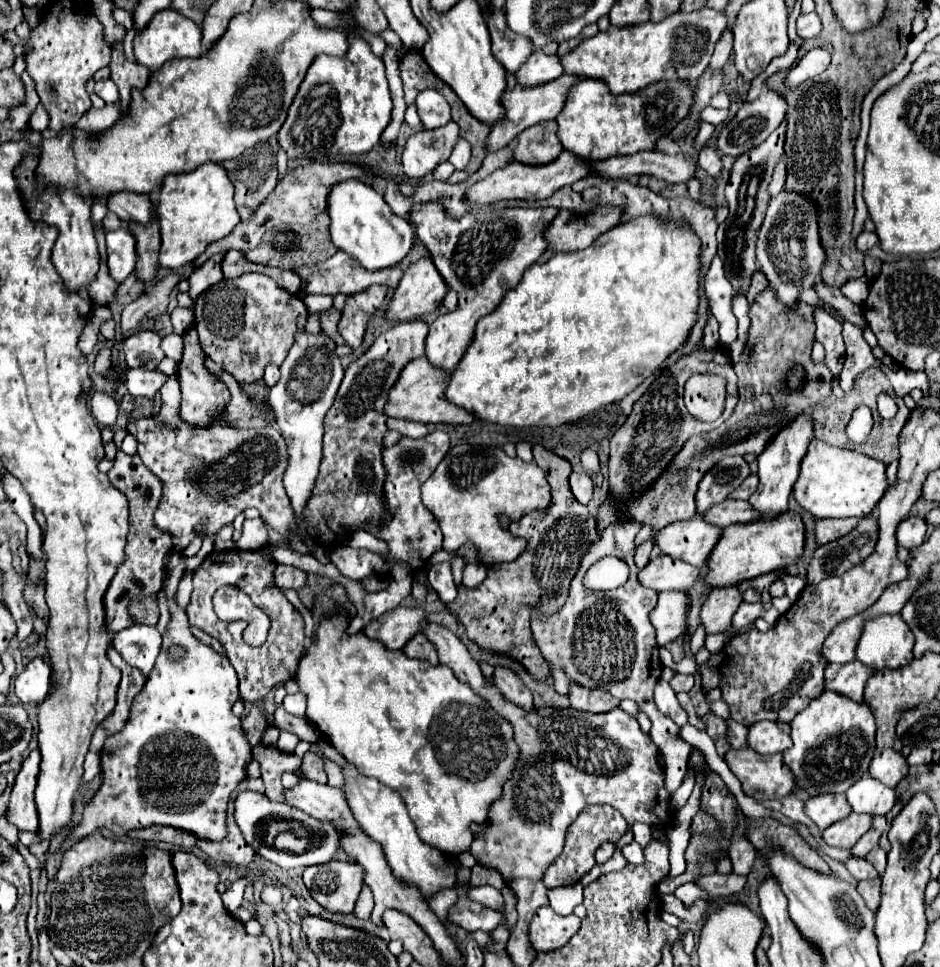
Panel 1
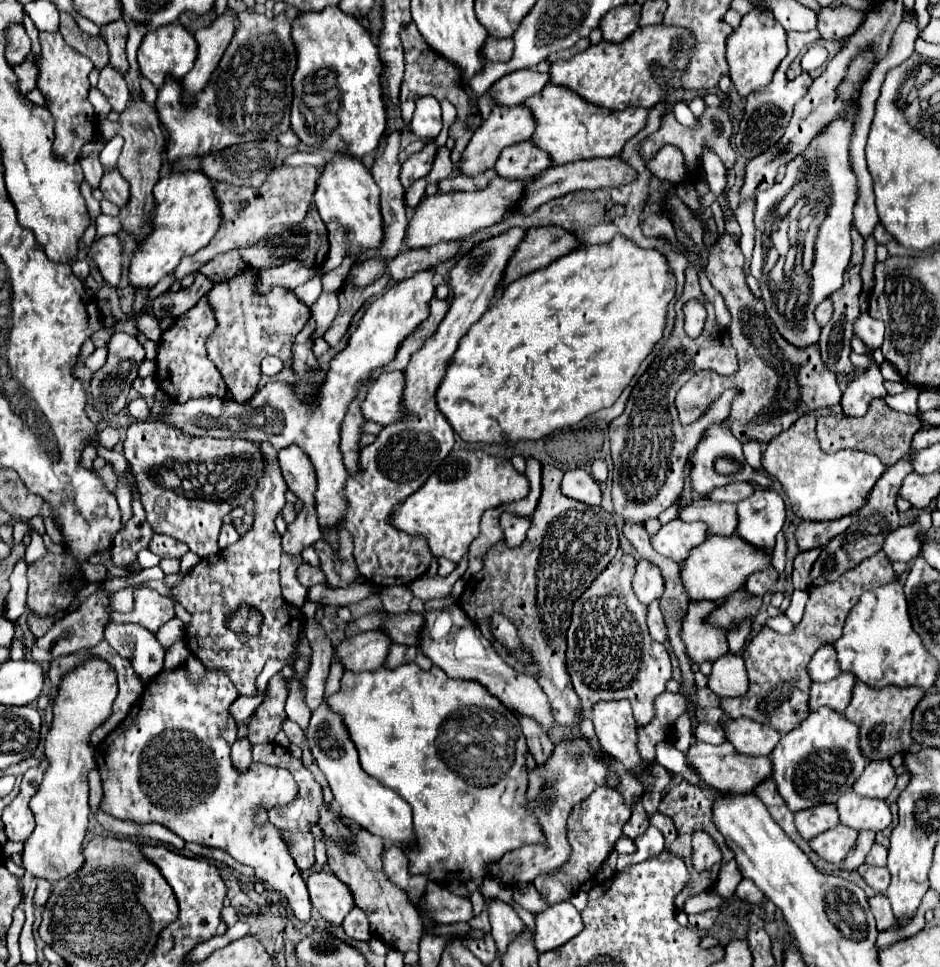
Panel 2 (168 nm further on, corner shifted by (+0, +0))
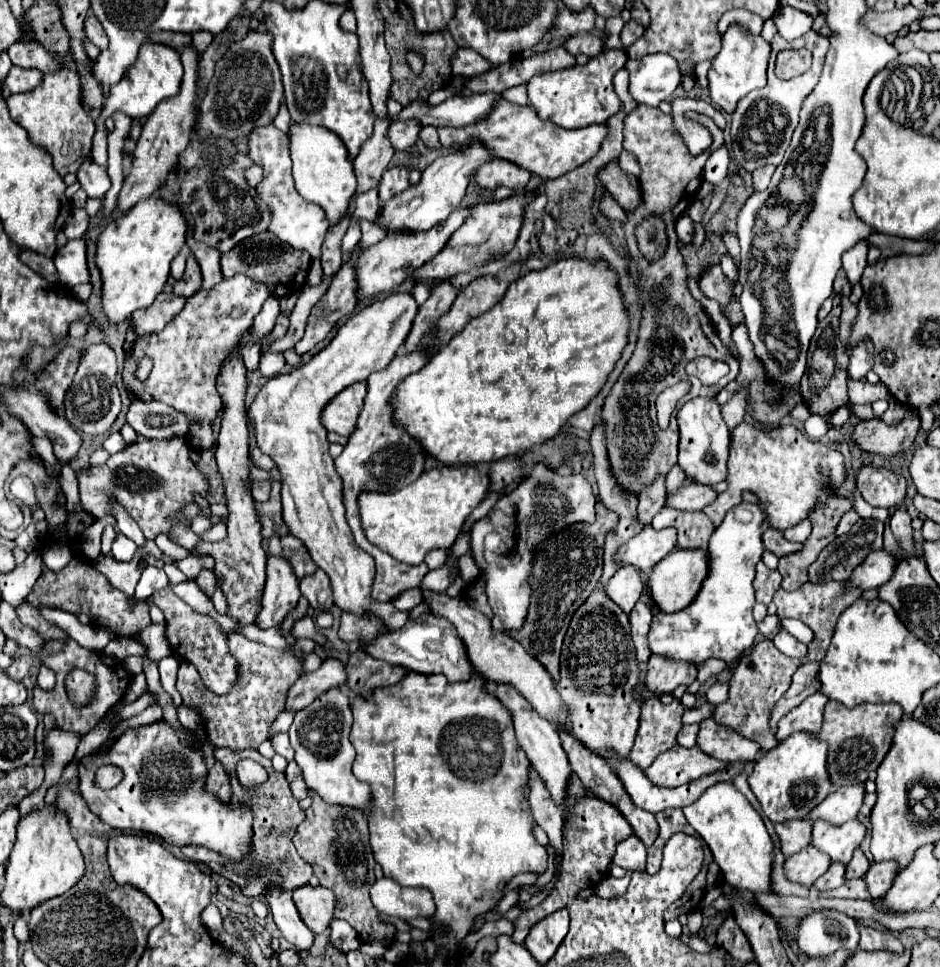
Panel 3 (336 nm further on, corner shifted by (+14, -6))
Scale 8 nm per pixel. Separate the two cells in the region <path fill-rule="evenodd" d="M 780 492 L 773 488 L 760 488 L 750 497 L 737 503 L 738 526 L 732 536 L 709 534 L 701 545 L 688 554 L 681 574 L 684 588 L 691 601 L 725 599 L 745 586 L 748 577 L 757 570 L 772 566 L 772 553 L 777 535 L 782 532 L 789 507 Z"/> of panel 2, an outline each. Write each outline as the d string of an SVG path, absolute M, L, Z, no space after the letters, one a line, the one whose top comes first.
M760 488L751 493L750 497L737 503L738 526L736 533L749 545L756 548L773 550L777 535L782 532L784 522L787 519L789 507L784 504L780 492L773 488Z
M736 532L732 536L709 534L704 543L688 554L681 577L691 601L715 601L725 599L727 595L741 589L752 573L767 566L772 566L771 550L749 545Z

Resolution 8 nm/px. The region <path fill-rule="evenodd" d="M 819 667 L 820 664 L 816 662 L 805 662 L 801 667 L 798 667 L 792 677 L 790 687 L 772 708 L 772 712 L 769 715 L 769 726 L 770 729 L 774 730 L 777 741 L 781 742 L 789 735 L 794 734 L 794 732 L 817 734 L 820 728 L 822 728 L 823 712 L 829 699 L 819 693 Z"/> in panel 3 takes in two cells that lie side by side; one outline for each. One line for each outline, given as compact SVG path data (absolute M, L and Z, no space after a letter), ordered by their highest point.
M816 662L804 663L798 667L796 673L792 677L792 682L784 695L780 697L778 702L770 712L769 726L770 729L776 730L777 723L789 713L794 707L798 707L810 695L819 692L820 682L818 682L818 671L820 664Z
M817 692L786 713L774 730L777 741L781 742L794 732L817 734L823 725L823 712L828 700Z

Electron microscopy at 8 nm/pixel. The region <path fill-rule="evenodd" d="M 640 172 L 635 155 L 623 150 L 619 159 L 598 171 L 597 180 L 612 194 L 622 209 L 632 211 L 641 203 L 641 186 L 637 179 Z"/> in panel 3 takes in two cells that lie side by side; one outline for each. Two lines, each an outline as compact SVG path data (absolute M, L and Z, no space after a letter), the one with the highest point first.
M623 150L619 156L620 167L628 174L634 177L639 177L641 168L639 167L639 161L635 158L635 155L631 152Z
M619 159L598 171L597 180L611 193L625 211L635 210L641 203L641 186L637 177L628 175L619 165Z

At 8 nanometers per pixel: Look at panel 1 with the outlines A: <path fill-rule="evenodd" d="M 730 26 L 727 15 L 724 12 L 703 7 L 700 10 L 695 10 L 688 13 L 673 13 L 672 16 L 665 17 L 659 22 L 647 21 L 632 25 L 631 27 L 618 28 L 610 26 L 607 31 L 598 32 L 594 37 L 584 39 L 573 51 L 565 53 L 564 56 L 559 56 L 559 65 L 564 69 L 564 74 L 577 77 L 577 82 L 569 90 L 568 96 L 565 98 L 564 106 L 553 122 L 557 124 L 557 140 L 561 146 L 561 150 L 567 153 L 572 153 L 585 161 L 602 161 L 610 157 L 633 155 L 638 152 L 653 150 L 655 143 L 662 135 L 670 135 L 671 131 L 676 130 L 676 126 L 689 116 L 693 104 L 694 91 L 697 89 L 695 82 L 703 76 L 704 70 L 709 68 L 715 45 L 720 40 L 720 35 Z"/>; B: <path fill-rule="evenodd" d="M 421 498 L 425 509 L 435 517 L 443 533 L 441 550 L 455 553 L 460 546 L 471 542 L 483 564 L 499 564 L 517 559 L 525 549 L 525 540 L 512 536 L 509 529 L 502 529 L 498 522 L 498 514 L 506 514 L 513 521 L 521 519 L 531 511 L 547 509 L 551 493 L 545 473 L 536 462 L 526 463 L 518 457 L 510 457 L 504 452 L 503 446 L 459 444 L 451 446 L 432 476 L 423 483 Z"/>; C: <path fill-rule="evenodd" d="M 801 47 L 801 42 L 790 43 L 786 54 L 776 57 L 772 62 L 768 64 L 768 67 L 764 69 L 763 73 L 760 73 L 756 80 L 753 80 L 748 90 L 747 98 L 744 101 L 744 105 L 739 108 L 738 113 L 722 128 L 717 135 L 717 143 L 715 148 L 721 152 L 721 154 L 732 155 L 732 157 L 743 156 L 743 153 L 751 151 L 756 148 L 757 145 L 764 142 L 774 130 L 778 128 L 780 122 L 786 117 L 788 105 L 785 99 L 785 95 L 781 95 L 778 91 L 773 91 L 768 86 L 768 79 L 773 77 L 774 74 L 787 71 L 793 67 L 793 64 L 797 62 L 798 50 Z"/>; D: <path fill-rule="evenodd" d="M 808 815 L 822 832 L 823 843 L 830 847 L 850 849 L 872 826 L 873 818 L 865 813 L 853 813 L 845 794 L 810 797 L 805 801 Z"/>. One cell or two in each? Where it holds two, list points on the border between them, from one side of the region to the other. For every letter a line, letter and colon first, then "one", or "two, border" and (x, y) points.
A: two, border (578, 79), (598, 79), (613, 95), (637, 92), (663, 79), (680, 79), (694, 84)
B: one
C: one
D: two, border (851, 812), (836, 821), (821, 831)

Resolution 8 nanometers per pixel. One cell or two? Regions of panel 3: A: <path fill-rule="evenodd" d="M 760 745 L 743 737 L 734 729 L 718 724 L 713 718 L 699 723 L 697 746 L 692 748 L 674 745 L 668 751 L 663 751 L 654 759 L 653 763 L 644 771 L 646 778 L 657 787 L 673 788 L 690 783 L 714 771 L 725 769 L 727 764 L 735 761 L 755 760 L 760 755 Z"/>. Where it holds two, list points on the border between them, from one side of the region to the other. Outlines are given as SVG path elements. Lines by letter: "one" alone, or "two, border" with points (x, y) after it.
A: two, border (696, 746), (705, 754), (727, 763)

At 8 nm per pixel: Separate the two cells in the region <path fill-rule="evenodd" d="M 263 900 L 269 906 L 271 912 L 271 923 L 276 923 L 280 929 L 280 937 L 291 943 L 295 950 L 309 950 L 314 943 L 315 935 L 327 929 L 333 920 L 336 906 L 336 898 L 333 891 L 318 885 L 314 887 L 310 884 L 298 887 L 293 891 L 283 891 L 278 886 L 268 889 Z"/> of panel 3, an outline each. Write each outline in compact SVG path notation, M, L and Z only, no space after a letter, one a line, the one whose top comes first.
M310 884L293 890L293 901L306 928L318 935L327 929L333 920L336 898L333 891Z
M278 886L268 889L263 900L269 906L271 923L280 929L280 937L291 943L295 950L309 950L314 943L314 933L306 928L300 919L293 901L293 891L283 891Z

